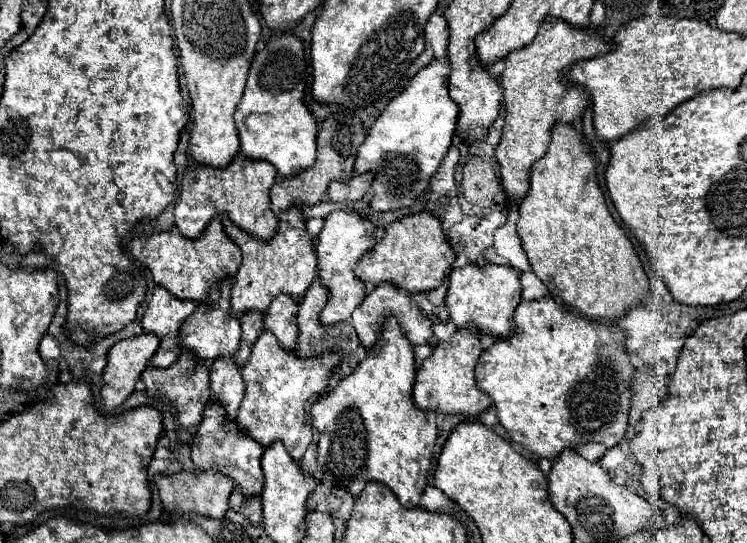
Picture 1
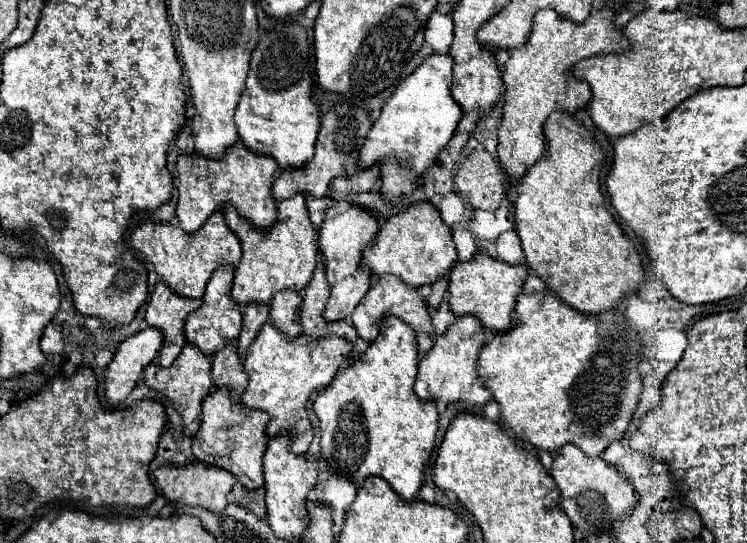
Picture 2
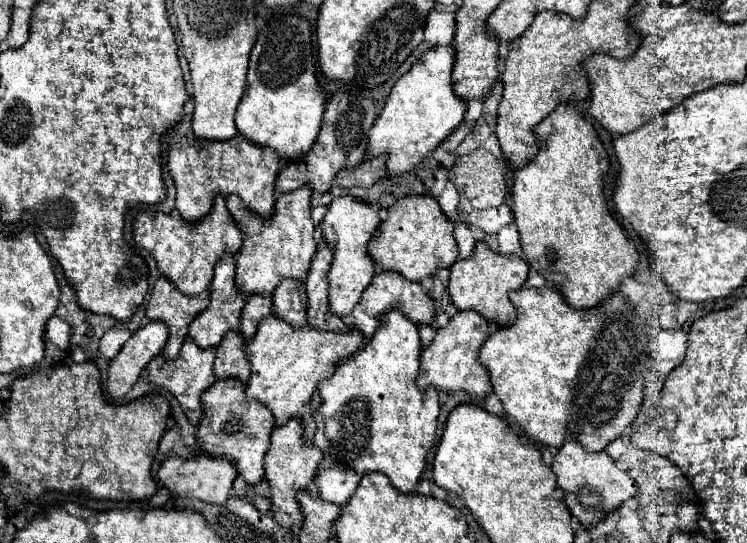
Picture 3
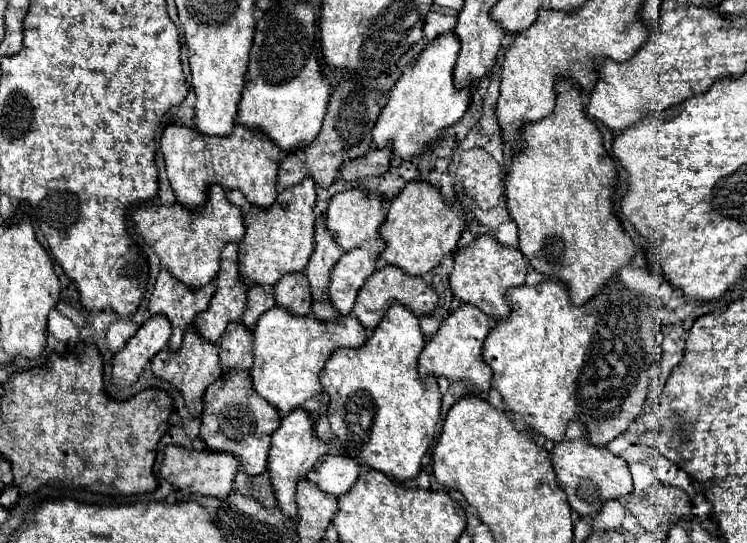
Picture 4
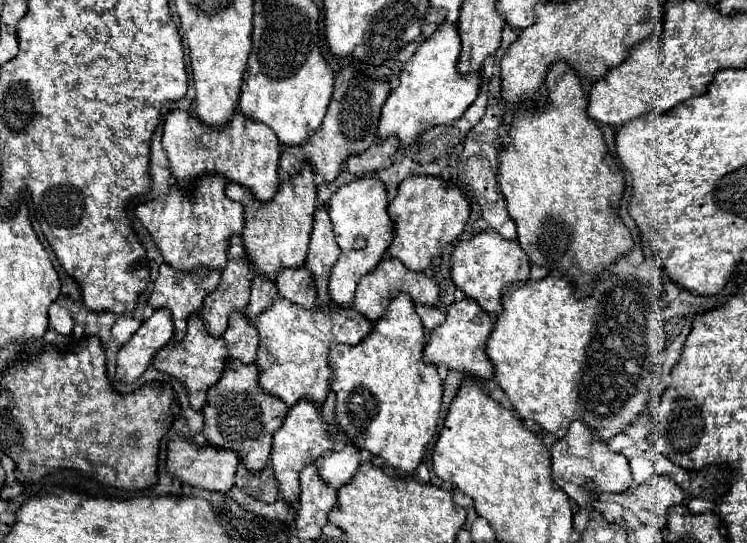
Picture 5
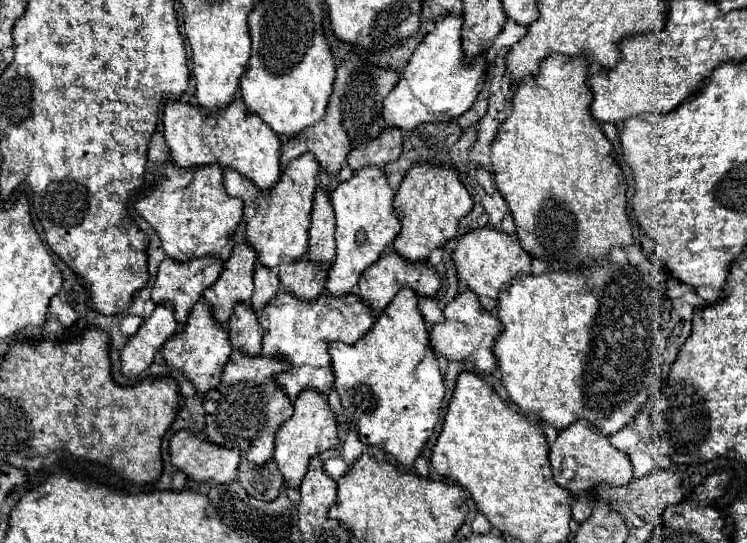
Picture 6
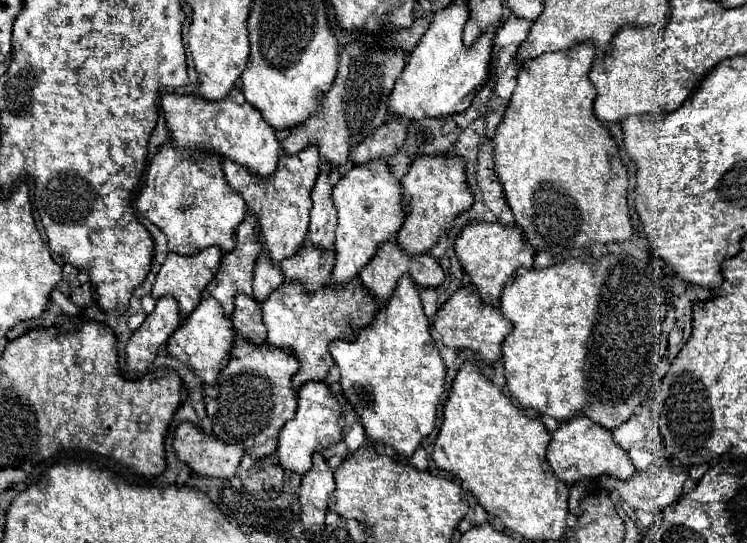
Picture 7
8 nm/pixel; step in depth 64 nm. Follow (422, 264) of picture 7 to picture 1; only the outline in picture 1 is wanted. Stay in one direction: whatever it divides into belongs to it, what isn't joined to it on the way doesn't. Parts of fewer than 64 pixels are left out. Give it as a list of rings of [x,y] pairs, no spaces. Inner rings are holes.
[[[378,286],[364,298],[364,302],[352,314],[352,326],[360,338],[360,344],[366,350],[370,350],[378,342],[378,326],[382,326],[386,322],[386,318],[390,318],[390,316],[394,316],[398,320],[400,330],[404,332],[404,336],[410,340],[412,346],[434,342],[432,322],[426,316],[422,316],[420,308],[412,302],[412,296],[404,294],[402,290],[392,290],[392,286]]]

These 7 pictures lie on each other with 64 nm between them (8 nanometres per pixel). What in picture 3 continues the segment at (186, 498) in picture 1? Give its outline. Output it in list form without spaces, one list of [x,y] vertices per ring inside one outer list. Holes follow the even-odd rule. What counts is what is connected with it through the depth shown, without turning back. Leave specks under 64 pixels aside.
[[[168,456],[158,470],[158,478],[174,496],[198,498],[206,504],[222,506],[228,500],[228,492],[236,478],[236,470],[228,460],[218,460],[218,458],[210,458],[210,456],[196,456],[190,460],[182,460],[178,456]]]

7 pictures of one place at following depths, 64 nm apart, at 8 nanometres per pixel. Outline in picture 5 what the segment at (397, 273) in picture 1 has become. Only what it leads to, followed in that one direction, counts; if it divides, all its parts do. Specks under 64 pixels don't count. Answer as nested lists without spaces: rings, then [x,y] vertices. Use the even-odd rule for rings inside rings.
[[[408,176],[390,202],[388,214],[394,224],[388,256],[398,258],[412,272],[424,272],[434,264],[434,258],[442,256],[444,248],[452,246],[464,232],[470,218],[470,202],[462,196],[458,186],[446,184],[440,178]]]

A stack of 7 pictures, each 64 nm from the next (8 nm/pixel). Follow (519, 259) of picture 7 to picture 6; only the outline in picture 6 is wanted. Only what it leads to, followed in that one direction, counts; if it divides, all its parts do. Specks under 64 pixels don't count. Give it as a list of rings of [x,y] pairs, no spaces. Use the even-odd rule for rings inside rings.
[[[484,226],[484,228],[476,228],[476,230],[464,234],[458,240],[458,246],[452,254],[452,260],[454,260],[456,272],[458,272],[458,280],[462,284],[466,284],[466,288],[478,296],[480,304],[488,312],[492,312],[498,308],[498,294],[500,294],[502,286],[518,276],[530,274],[532,256],[522,250],[516,236],[508,236],[502,230]]]

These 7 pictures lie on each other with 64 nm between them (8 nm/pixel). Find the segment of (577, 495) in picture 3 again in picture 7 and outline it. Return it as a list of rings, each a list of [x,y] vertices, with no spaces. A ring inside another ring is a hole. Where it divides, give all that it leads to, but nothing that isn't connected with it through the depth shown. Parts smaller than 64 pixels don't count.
[[[576,416],[568,420],[566,424],[558,426],[558,430],[552,434],[552,442],[548,446],[546,460],[552,466],[556,478],[568,486],[578,484],[582,480],[592,480],[602,474],[614,476],[618,480],[628,480],[636,472],[628,454],[612,442],[612,432],[604,430],[602,426],[596,426],[586,416]]]

